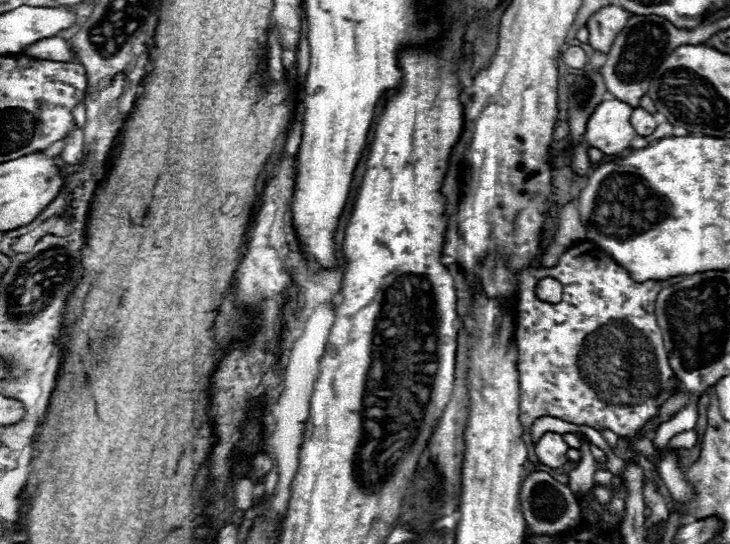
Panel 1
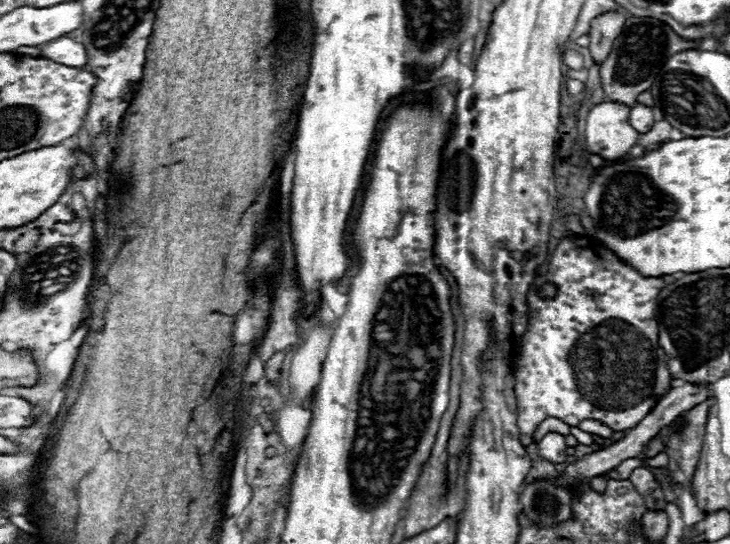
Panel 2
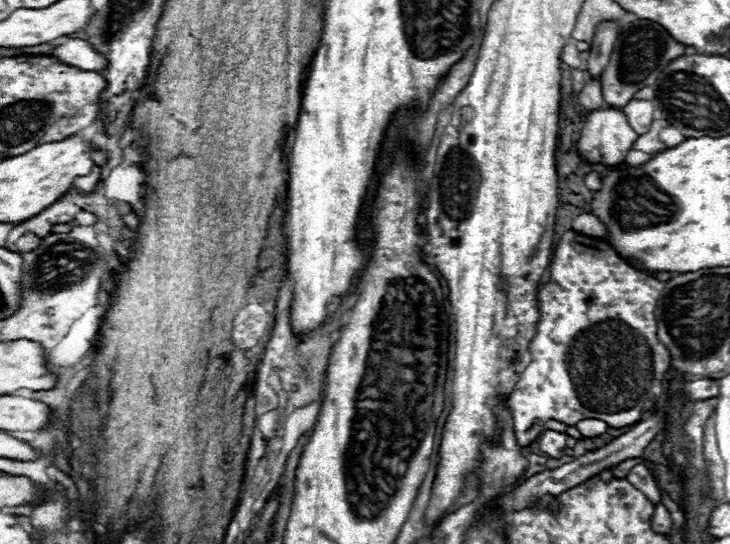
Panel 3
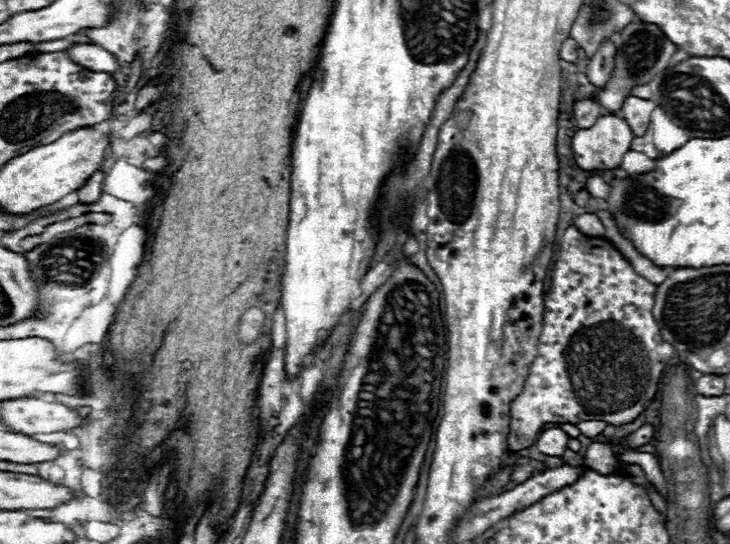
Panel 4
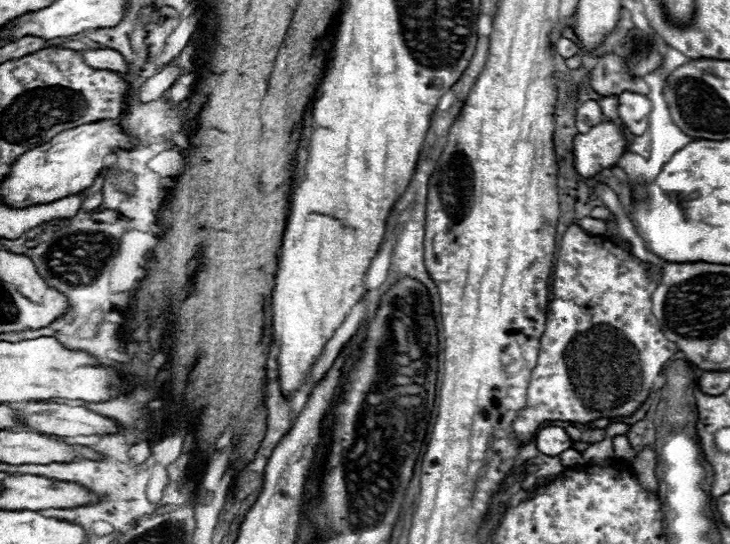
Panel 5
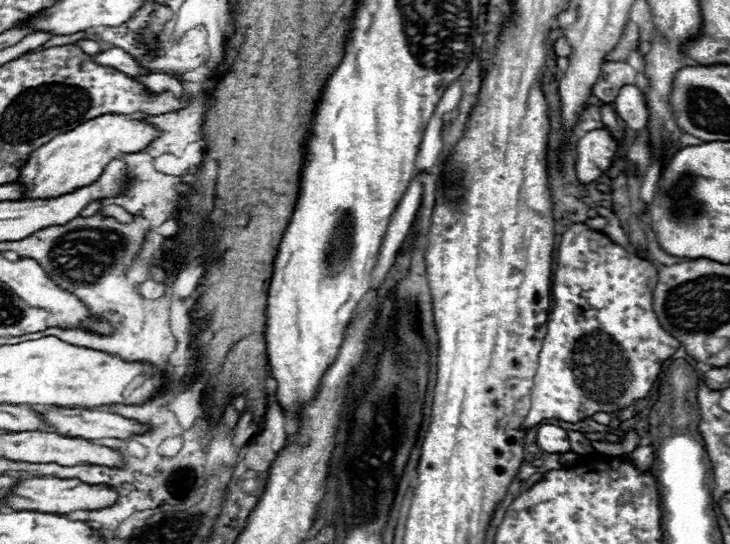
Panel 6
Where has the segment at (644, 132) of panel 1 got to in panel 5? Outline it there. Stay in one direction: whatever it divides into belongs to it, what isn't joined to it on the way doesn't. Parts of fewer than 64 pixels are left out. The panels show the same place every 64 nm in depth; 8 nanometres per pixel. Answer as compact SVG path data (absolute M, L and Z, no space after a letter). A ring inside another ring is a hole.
M622 92L618 96L620 120L626 124L626 128L632 134L640 136L640 134L646 132L650 112L652 112L652 104L650 104L650 100L646 96L636 94L636 92Z

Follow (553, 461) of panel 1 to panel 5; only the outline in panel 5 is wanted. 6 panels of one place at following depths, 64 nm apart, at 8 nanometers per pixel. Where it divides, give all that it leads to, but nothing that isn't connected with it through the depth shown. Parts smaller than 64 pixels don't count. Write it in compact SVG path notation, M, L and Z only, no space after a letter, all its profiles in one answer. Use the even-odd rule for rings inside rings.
M546 426L542 430L538 430L536 434L536 446L542 454L548 454L548 456L558 456L562 454L564 450L568 450L572 446L568 434L564 432L564 428L558 428L558 426Z

